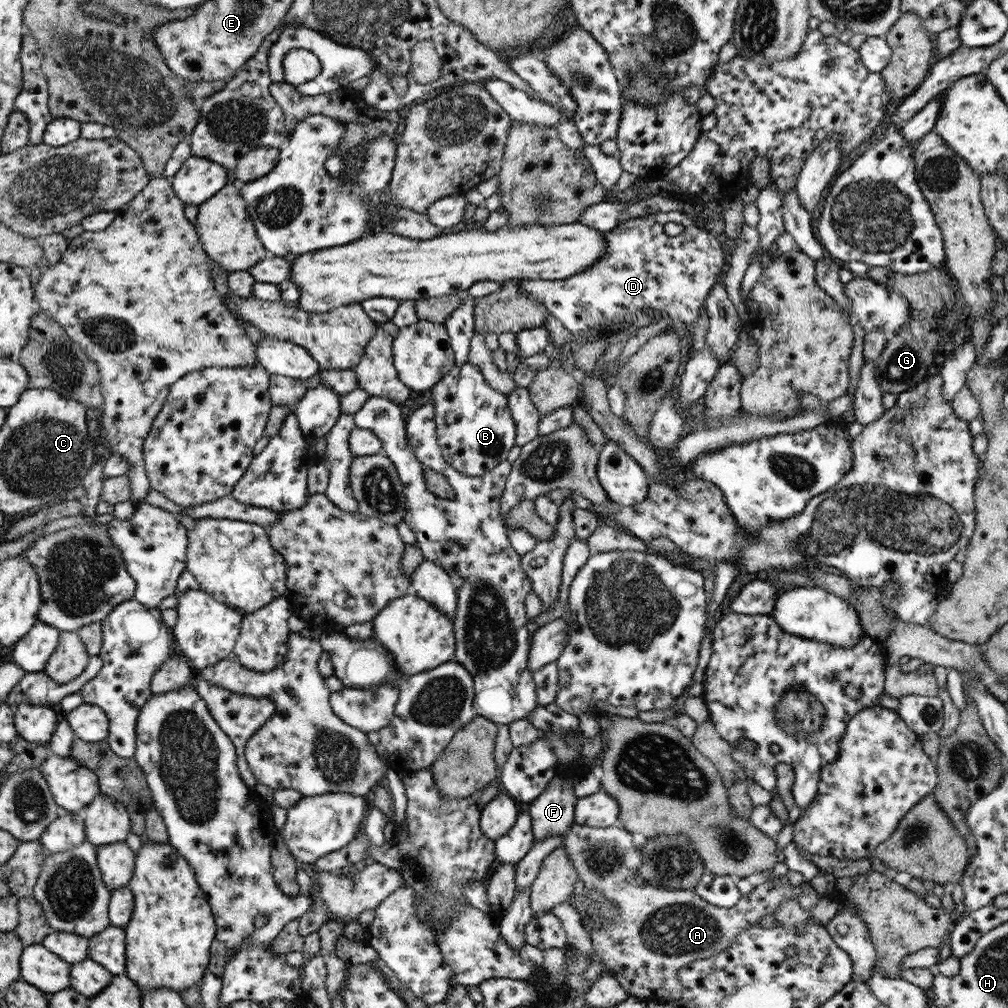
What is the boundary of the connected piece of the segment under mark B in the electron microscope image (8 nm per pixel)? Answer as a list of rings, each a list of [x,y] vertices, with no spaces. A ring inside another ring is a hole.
[[[469,362],[462,366],[455,364],[450,372],[431,388],[429,402],[434,406],[433,420],[441,454],[451,468],[461,474],[477,477],[492,471],[498,464],[507,460],[509,451],[516,445],[516,428],[508,408],[508,397],[486,383],[478,366]]]

